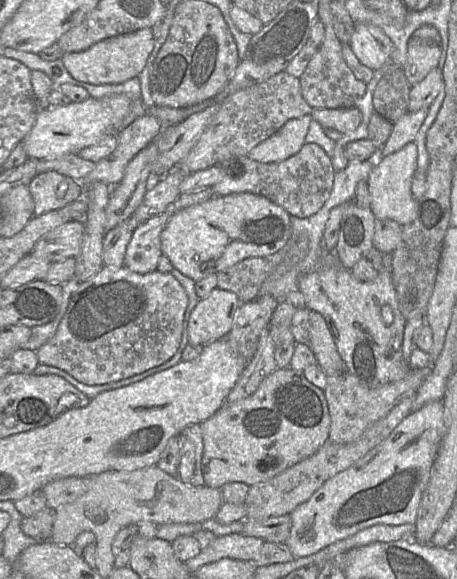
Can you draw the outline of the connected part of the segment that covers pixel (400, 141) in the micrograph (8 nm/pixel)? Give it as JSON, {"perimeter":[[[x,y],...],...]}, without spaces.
{"perimeter":[[[422,108],[416,112],[407,111],[394,122],[391,135],[383,147],[379,149],[378,157],[388,156],[406,144],[414,142],[427,113],[428,108]]]}

